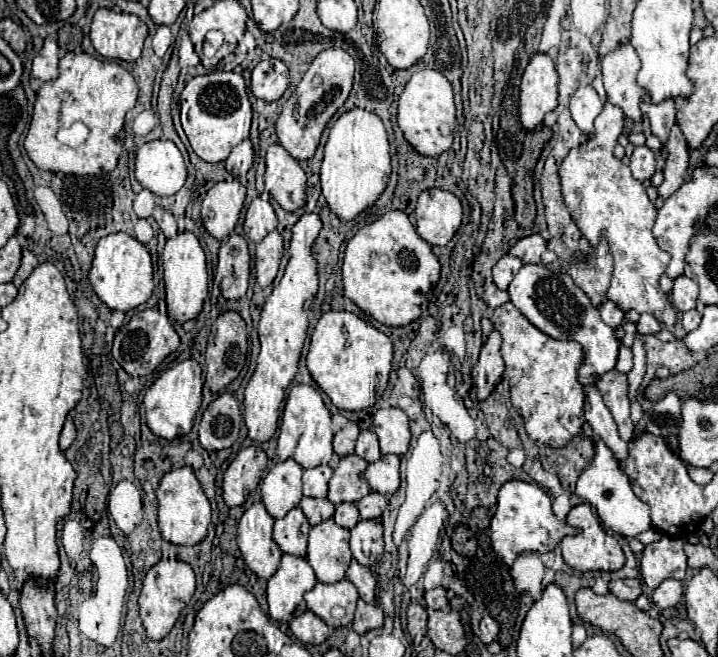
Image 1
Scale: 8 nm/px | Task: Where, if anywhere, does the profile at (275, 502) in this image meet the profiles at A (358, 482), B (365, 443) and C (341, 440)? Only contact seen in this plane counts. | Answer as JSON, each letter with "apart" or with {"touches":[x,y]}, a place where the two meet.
{"A":"apart","B":"apart","C":"apart"}

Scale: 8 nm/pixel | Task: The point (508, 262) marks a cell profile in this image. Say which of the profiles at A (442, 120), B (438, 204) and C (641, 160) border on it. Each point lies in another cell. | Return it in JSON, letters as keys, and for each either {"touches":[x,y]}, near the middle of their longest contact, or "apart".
{"A":"apart","B":"apart","C":"apart"}

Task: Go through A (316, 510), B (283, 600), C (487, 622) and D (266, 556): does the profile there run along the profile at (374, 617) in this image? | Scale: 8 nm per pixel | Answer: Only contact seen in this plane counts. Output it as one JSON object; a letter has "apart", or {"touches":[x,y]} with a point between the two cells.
{"A":"apart","B":"apart","C":"apart","D":"apart"}

